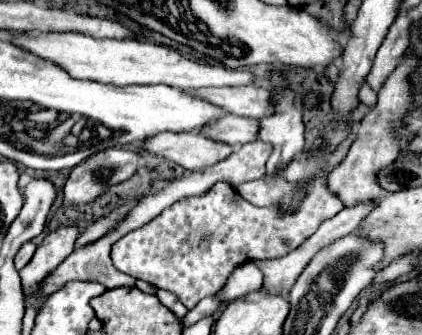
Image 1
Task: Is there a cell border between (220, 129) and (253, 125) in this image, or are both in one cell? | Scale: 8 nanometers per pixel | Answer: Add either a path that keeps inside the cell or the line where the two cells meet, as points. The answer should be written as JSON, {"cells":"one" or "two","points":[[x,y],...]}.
{"cells":"one","points":[[222,127]]}

